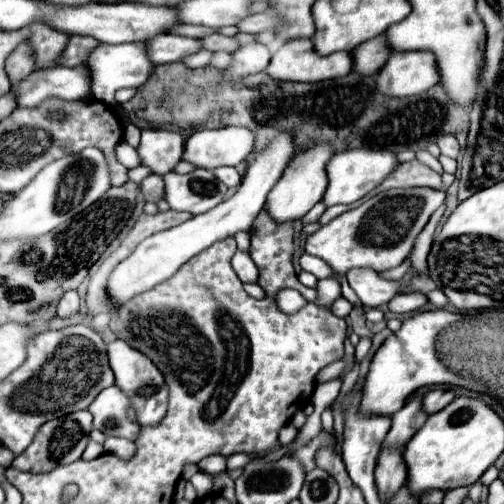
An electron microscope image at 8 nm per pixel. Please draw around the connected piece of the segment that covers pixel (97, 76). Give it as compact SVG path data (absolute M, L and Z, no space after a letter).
M132 42L132 44L102 44L98 46L86 66L92 70L92 94L96 100L100 102L108 102L108 104L114 104L114 92L120 90L120 88L138 88L142 86L154 72L156 64L150 62L148 54L146 54L146 46L140 42Z

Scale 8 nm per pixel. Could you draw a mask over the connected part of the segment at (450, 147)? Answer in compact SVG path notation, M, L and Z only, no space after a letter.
M444 136L438 140L438 146L442 150L444 156L450 156L450 158L456 158L458 152L460 152L460 146L458 146L458 140L454 136Z

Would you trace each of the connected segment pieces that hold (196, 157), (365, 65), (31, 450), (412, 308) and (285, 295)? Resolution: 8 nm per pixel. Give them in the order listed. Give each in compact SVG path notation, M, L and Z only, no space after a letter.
M246 126L200 130L186 140L184 160L198 168L238 166L254 150L254 134Z
M380 34L364 44L360 44L354 50L354 72L362 74L362 76L376 76L380 72L380 66L384 66L384 62L388 62L392 54L392 48L386 42L386 36Z
M80 410L80 412L68 414L68 416L50 420L38 430L32 444L20 456L14 458L12 466L18 470L24 470L24 472L46 472L60 464L70 464L82 456L82 452L90 440L90 430L92 430L92 414L88 410Z
M410 292L410 294L398 294L396 298L392 298L388 302L388 310L394 314L404 314L404 312L416 312L426 304L428 304L428 298L424 294Z
M293 289L281 290L276 296L276 301L279 309L287 314L297 312L307 303L299 292Z

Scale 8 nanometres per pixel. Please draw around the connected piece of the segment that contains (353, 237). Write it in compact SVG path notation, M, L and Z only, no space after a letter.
M406 188L380 192L358 208L352 208L314 234L308 236L304 250L328 262L336 274L346 274L350 268L372 268L378 272L396 268L412 252L416 236L426 226L432 212L444 202L444 190Z

